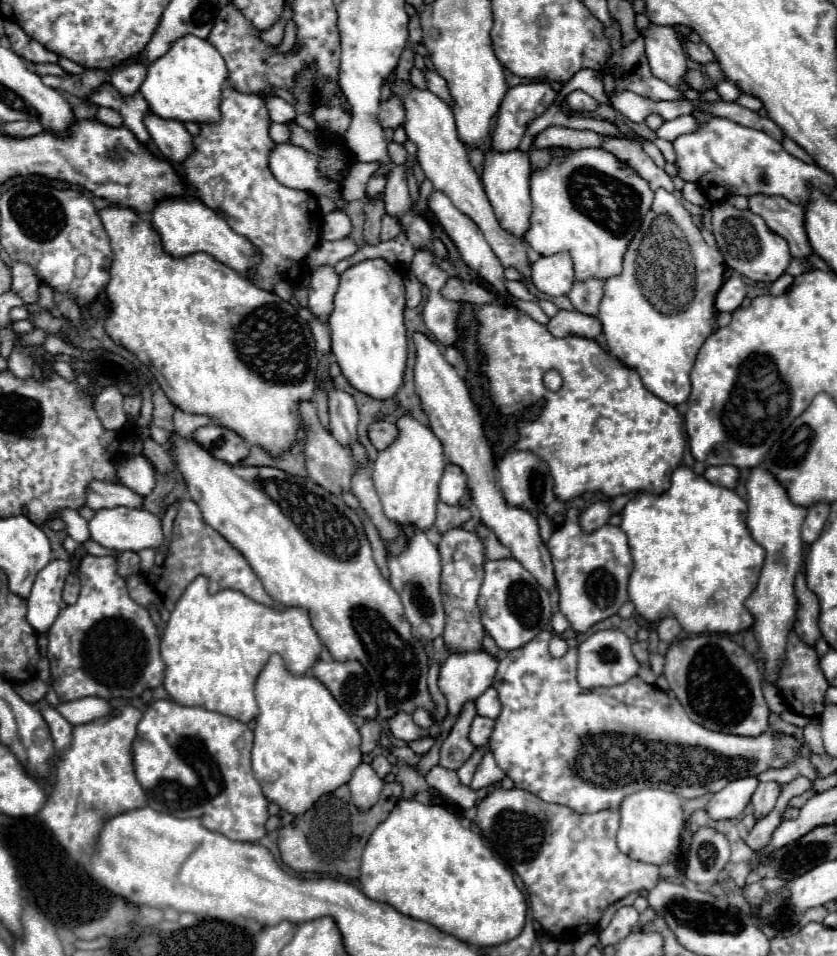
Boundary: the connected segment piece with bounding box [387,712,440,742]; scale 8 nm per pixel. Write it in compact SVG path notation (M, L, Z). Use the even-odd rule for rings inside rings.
M399 712L397 716L393 716L391 720L387 720L387 728L389 728L389 734L397 740L405 740L405 742L411 742L411 740L417 740L425 734L429 734L431 737L437 737L440 733L440 723L434 723L431 730L421 730L413 718L409 714L403 714Z

